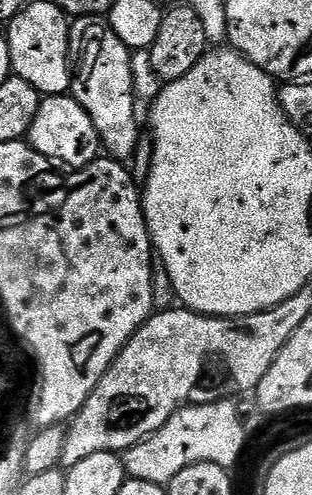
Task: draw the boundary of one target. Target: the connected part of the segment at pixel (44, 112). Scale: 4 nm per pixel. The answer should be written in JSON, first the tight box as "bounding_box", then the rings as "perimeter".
{"bounding_box":[25,94,101,170],"perimeter":[[[70,94],[43,96],[39,102],[37,118],[33,118],[33,126],[25,139],[33,150],[37,150],[37,154],[71,170],[89,166],[101,156],[97,126],[93,126],[93,118],[85,114],[85,106],[81,106],[81,102],[77,102]]]}

